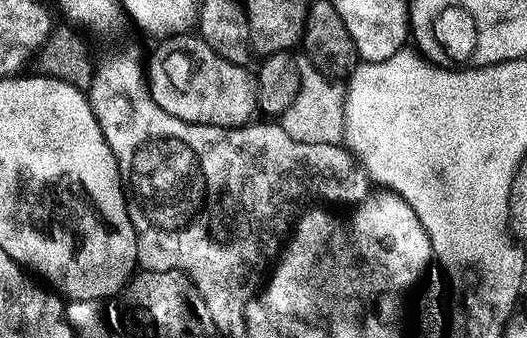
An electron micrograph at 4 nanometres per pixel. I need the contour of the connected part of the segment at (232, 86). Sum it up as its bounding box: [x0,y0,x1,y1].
[145,33,259,127]

